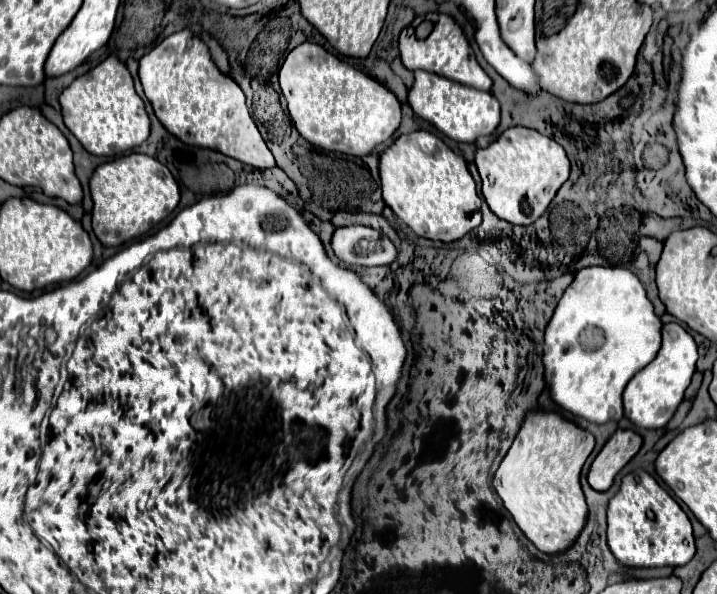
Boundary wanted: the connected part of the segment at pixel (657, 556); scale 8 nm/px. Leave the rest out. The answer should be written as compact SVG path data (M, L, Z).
M642 469L626 475L620 491L610 499L608 547L624 567L680 567L696 553L688 515L664 487L660 487L658 481Z

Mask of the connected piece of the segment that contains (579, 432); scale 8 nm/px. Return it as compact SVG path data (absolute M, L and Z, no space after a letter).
M532 411L526 415L510 451L502 459L494 489L520 531L548 555L568 551L582 533L588 505L580 487L580 471L594 449L592 433L562 419L558 413Z

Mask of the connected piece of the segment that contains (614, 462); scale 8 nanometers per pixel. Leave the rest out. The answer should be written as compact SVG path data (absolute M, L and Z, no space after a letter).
M618 429L596 455L590 467L588 473L590 487L596 491L608 491L614 483L614 477L640 451L640 447L642 437L638 433L634 433L632 429Z

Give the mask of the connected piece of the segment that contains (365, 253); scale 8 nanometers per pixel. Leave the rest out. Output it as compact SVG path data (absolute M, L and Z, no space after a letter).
M364 225L336 229L330 245L334 255L346 265L388 265L396 259L392 241L380 235L380 231Z

